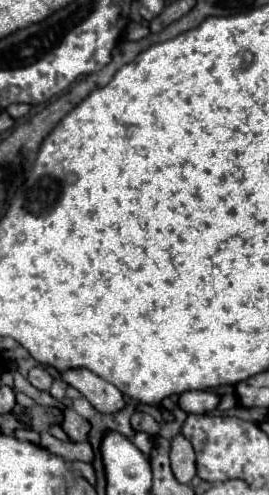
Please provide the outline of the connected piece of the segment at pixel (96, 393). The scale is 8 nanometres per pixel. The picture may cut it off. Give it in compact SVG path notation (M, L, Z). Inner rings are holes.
M68 369L62 373L62 379L78 389L102 415L114 415L126 405L122 393L112 383L96 377L88 369Z

